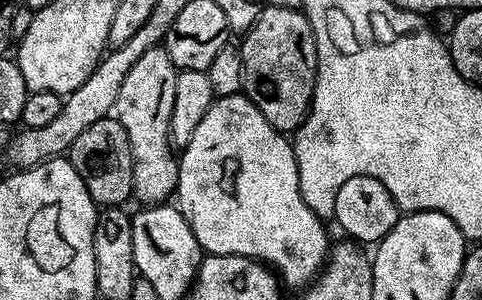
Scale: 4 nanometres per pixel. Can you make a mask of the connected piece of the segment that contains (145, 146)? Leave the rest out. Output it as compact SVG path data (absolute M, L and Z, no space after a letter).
M158 45L145 51L143 57L139 57L135 65L131 65L131 73L127 73L123 89L119 89L115 118L123 125L127 141L131 145L133 195L141 205L164 204L168 200L165 198L168 195L170 198L177 189L179 159L171 150L169 142L169 122L171 109L175 105L177 72L178 68L173 66L164 46Z

